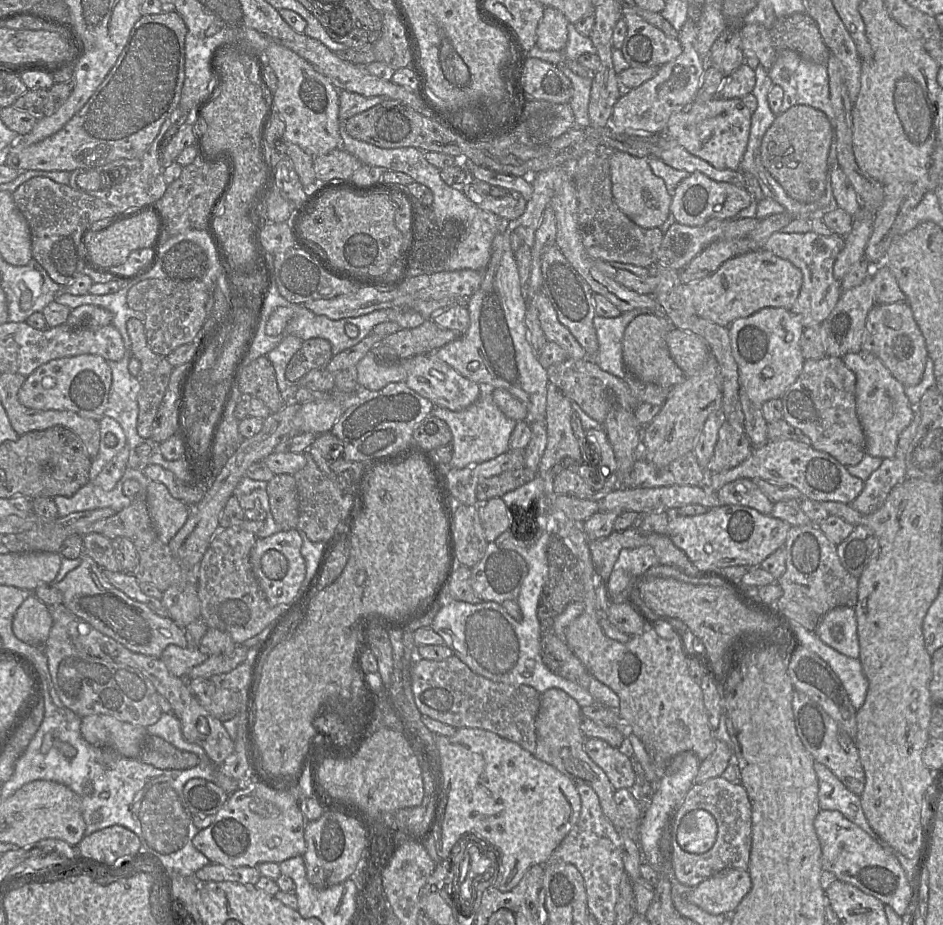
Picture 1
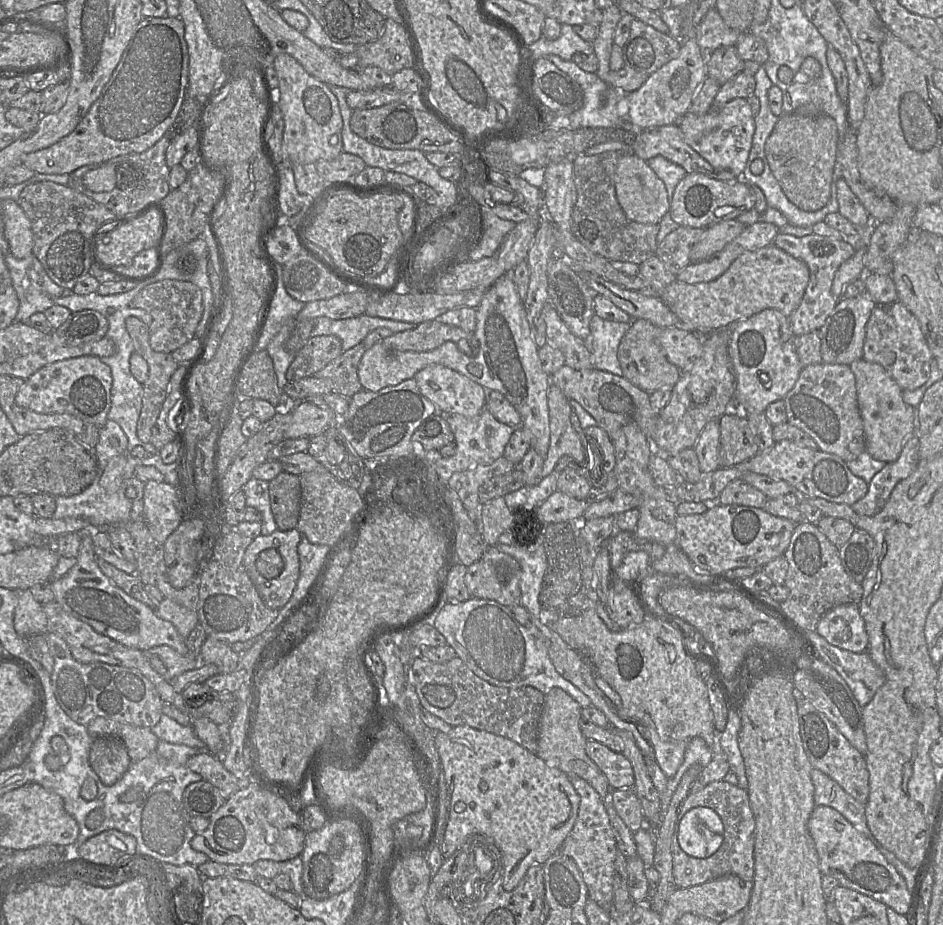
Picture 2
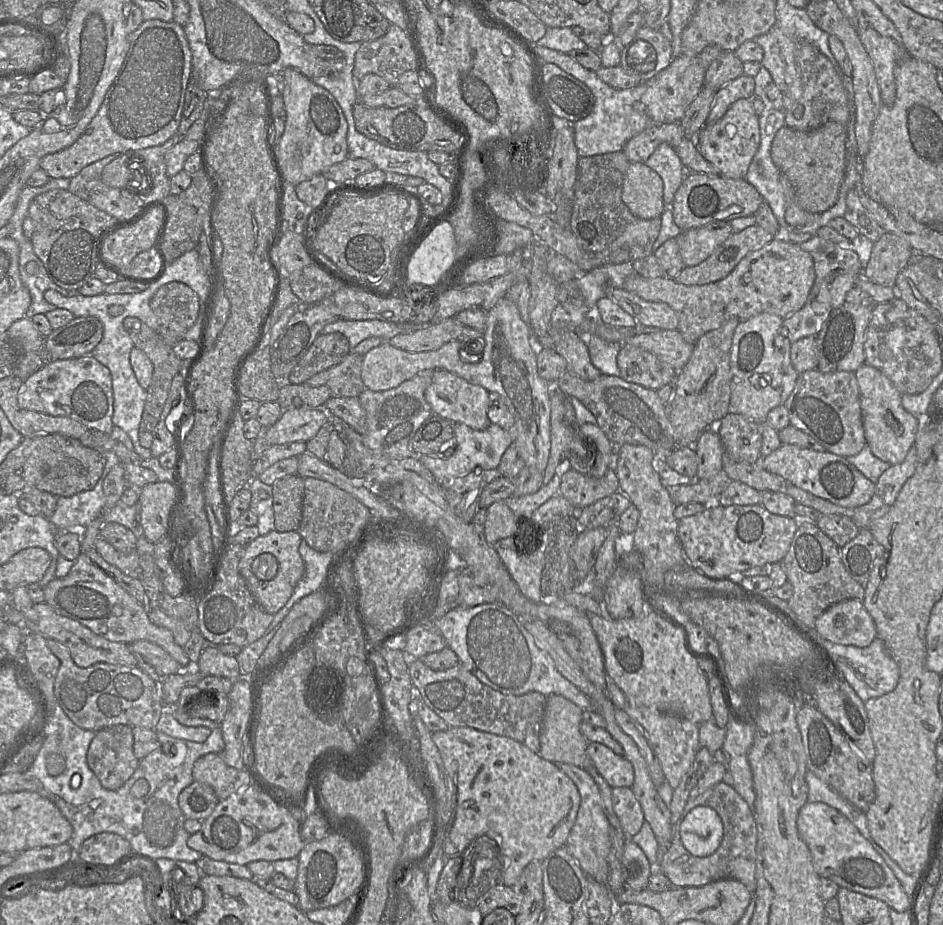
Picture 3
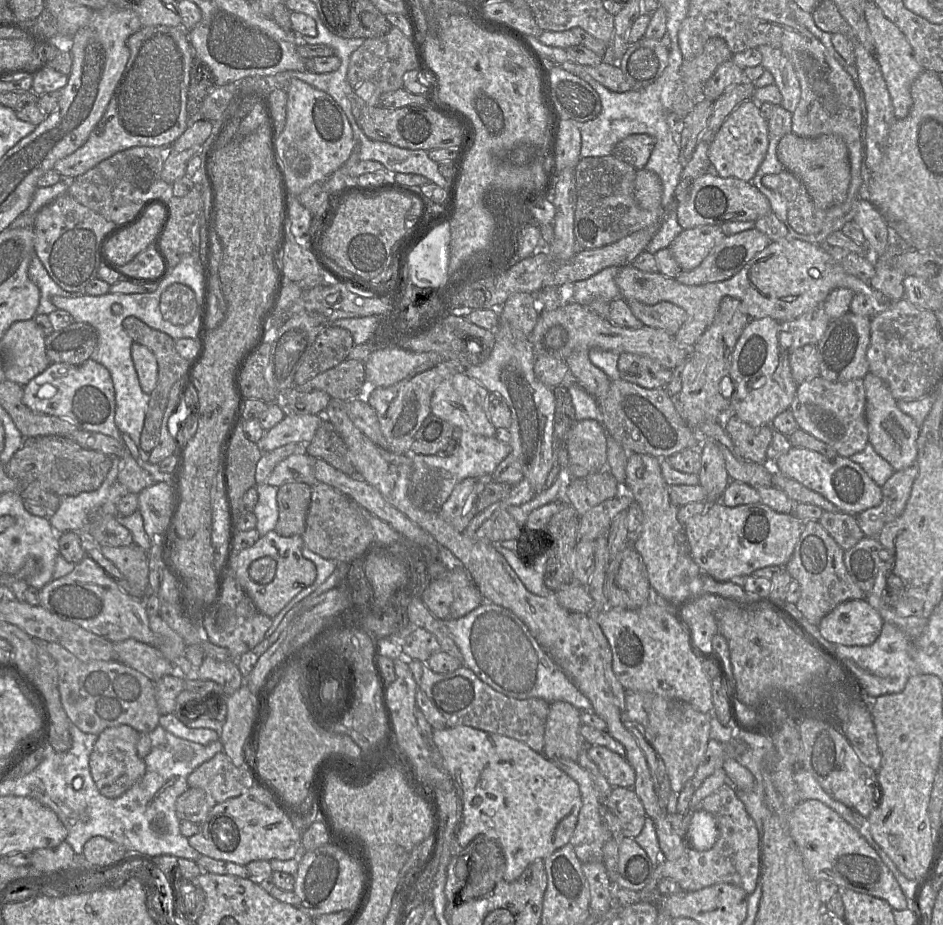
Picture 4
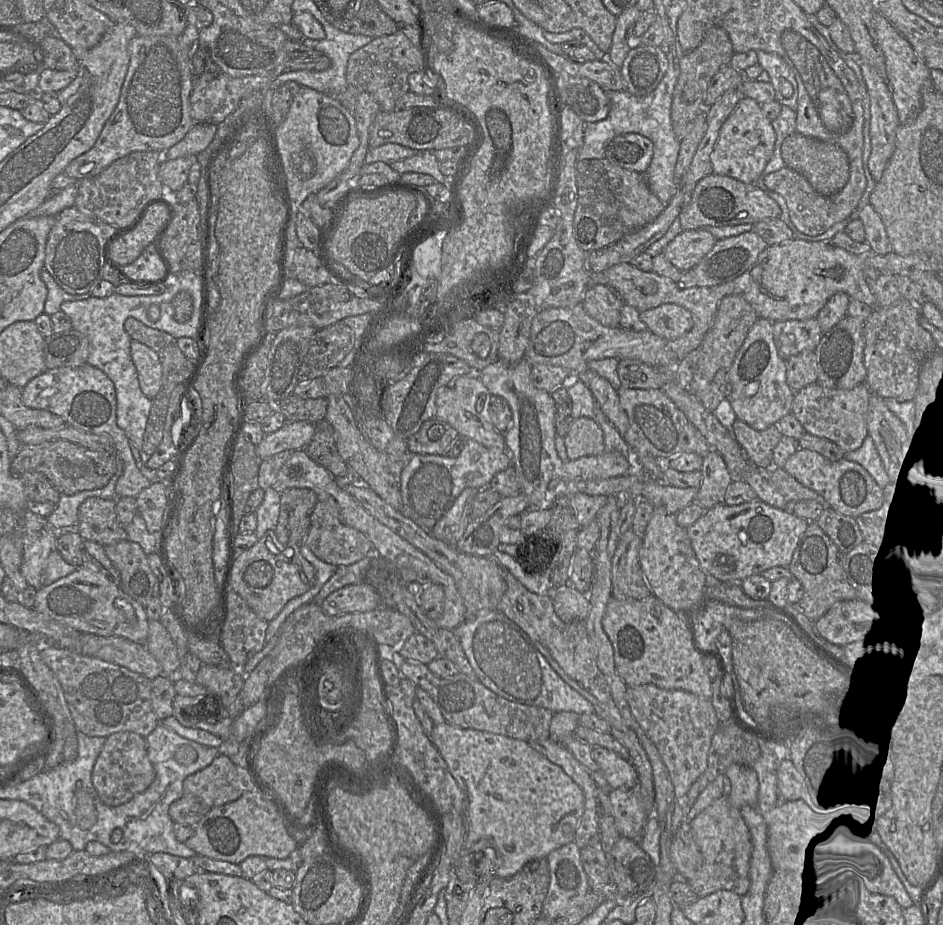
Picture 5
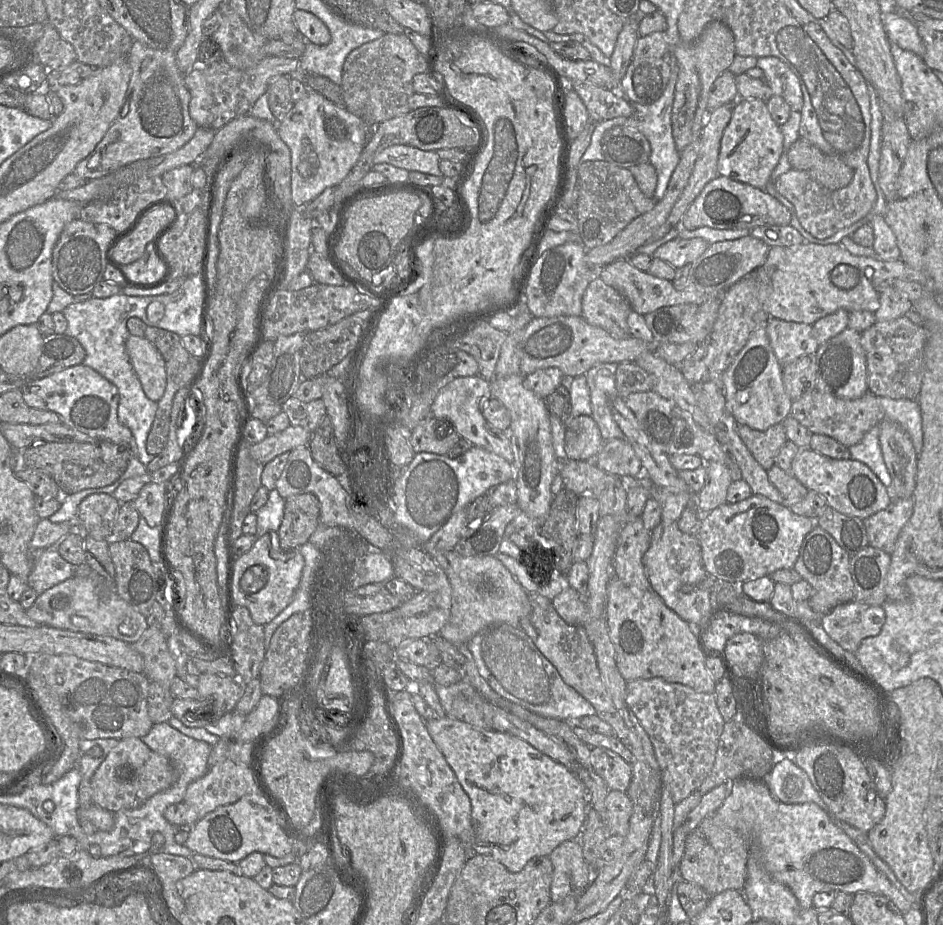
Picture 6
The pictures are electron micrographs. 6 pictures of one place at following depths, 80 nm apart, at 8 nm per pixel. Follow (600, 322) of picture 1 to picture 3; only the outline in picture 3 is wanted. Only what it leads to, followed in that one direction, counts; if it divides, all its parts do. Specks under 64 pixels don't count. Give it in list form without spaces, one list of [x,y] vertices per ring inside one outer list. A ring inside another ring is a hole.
[[[596,334],[579,336],[588,347],[592,364],[602,374],[620,377],[617,356],[623,345],[606,341]]]

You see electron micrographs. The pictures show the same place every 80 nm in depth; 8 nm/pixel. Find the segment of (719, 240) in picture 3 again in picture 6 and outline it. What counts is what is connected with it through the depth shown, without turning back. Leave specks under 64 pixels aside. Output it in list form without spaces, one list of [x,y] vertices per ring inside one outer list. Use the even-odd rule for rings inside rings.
[[[677,237],[657,248],[651,257],[659,258],[680,269],[698,259],[709,246],[710,244],[702,238]]]

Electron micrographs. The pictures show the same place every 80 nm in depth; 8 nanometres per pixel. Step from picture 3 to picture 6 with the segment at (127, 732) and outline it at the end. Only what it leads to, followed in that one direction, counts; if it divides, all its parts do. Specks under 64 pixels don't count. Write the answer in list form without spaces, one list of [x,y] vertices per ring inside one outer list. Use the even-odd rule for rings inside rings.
[[[126,738],[109,752],[92,776],[92,800],[94,805],[111,812],[137,808],[154,794],[169,788],[176,779],[177,771],[167,757],[151,750],[141,738]]]

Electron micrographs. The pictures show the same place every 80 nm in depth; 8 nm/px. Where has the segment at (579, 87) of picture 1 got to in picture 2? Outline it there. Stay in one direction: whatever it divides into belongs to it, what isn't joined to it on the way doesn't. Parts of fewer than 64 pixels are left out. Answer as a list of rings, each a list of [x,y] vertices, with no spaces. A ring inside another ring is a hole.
[[[549,55],[546,57],[557,68],[576,81],[583,91],[582,107],[568,116],[571,129],[633,127],[629,124],[629,122],[627,122],[628,93],[630,92],[625,92],[621,88],[615,88],[611,84],[602,81],[596,73],[590,73],[582,70],[573,62],[573,60],[563,60],[556,55]]]

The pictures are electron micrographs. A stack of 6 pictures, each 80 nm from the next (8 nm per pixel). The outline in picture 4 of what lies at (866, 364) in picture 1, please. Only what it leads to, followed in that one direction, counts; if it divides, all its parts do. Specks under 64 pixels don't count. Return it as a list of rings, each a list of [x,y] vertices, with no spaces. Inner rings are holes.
[[[869,372],[862,380],[866,391],[865,418],[868,427],[868,442],[894,471],[904,470],[917,464],[917,439],[920,428],[912,417],[898,408],[897,400],[881,378]]]

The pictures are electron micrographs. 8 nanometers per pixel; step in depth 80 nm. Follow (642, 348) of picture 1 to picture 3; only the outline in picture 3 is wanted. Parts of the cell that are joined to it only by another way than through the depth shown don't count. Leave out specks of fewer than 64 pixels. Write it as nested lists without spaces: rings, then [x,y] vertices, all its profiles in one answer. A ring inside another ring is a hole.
[[[633,345],[621,347],[617,365],[623,380],[655,391],[667,385],[678,373],[651,352]]]

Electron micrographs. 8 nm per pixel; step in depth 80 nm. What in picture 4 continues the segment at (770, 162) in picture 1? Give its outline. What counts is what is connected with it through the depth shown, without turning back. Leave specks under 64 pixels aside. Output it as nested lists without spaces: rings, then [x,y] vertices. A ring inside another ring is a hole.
[[[790,132],[780,139],[776,154],[784,168],[801,180],[816,207],[829,209],[844,202],[851,174],[849,153],[842,138],[833,134],[806,138]]]

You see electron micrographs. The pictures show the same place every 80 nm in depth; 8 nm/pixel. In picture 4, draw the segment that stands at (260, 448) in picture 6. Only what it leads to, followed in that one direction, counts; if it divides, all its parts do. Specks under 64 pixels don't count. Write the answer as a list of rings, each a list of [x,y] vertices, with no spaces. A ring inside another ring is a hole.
[[[286,415],[282,421],[265,431],[257,443],[263,452],[272,451],[289,443],[307,445],[323,421],[323,415]]]

